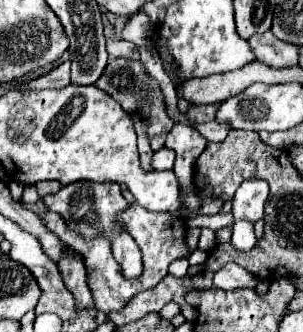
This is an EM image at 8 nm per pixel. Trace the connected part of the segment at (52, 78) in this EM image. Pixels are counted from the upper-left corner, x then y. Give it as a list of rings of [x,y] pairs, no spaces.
[[[62,63],[58,65],[56,69],[52,69],[50,73],[26,83],[26,85],[20,85],[20,91],[26,91],[26,89],[60,89],[60,87],[66,87],[70,83],[70,63]]]

